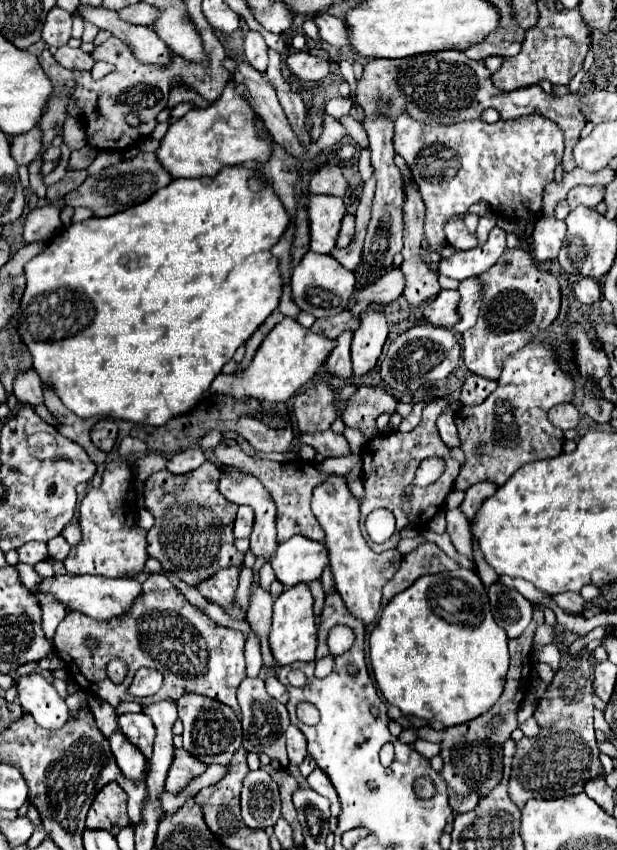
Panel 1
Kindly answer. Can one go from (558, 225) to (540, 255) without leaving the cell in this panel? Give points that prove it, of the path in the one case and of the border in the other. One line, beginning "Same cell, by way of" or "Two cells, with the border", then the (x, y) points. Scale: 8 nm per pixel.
Same cell, by way of (544, 238)

